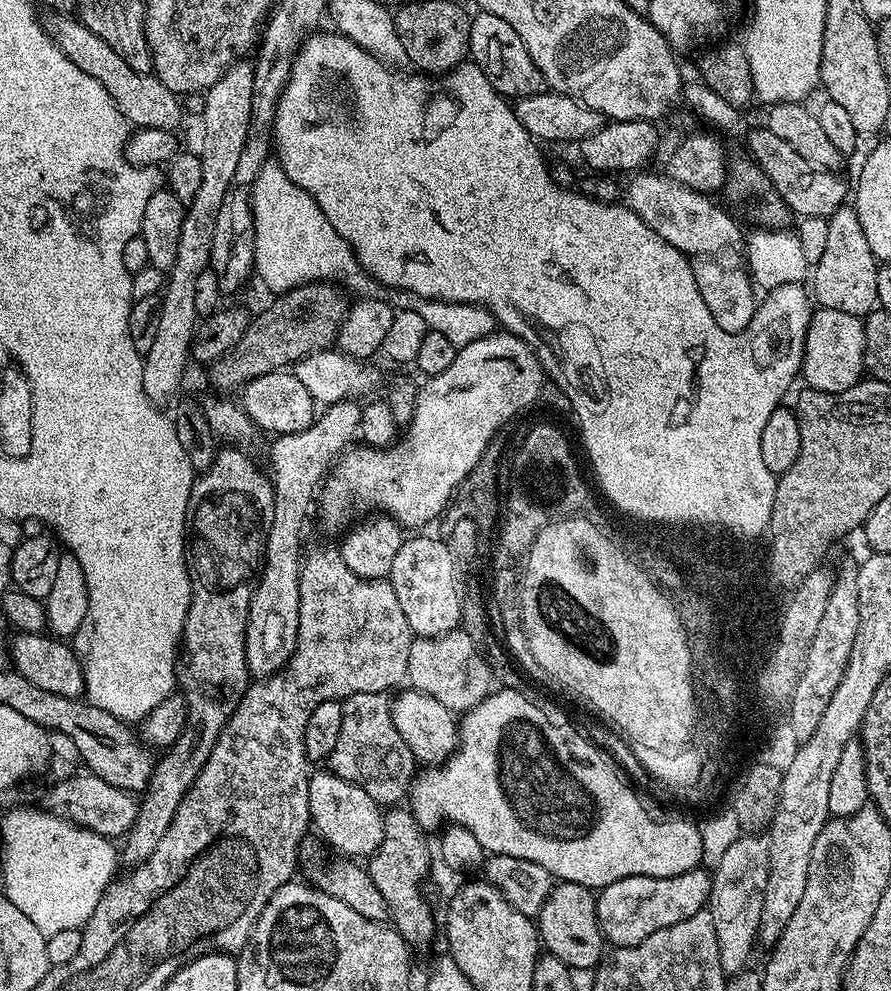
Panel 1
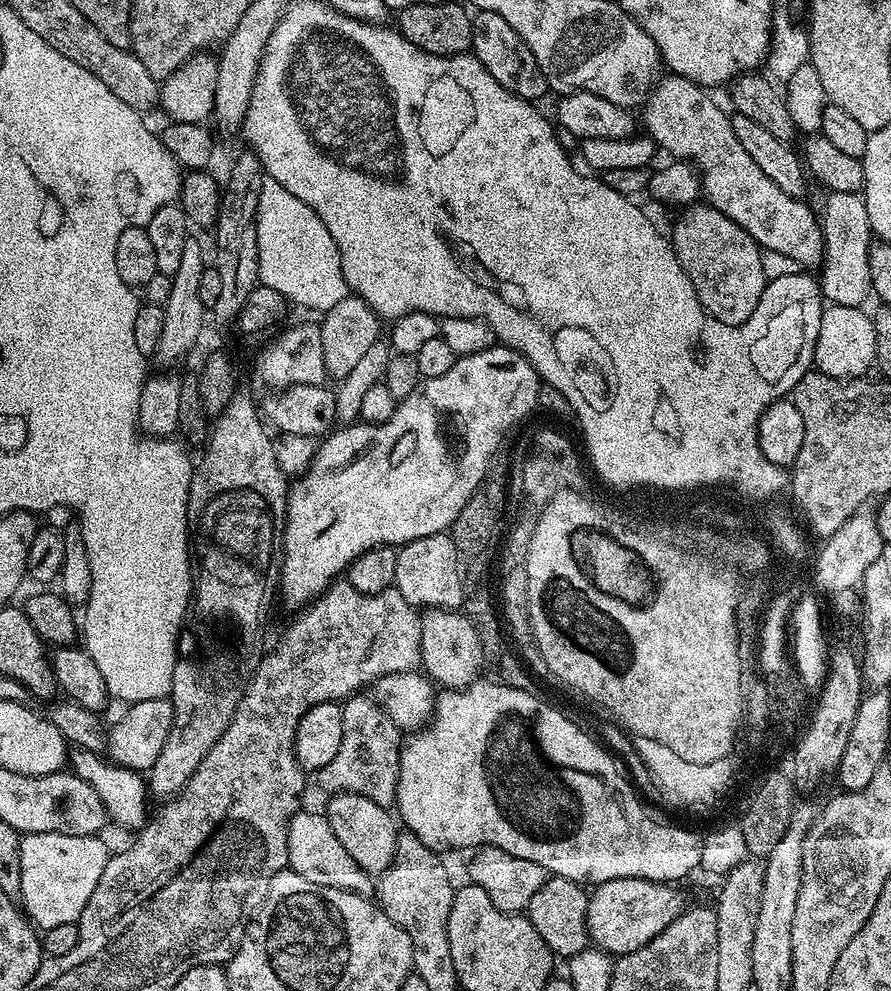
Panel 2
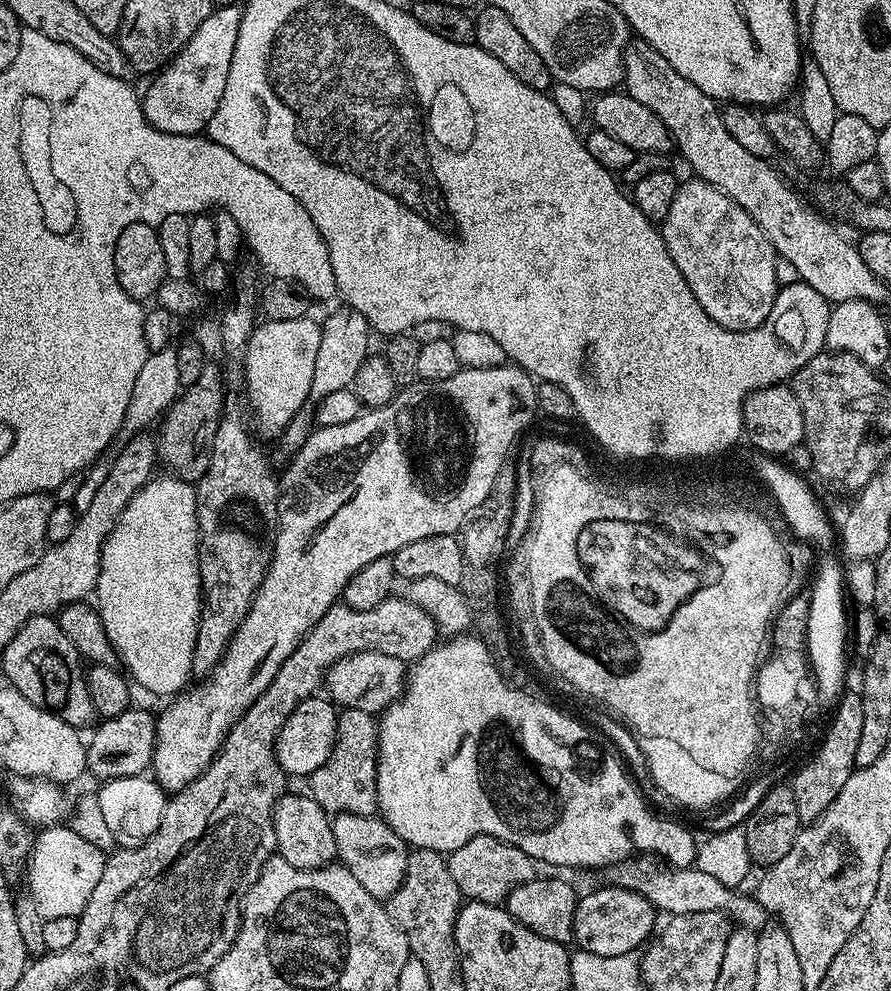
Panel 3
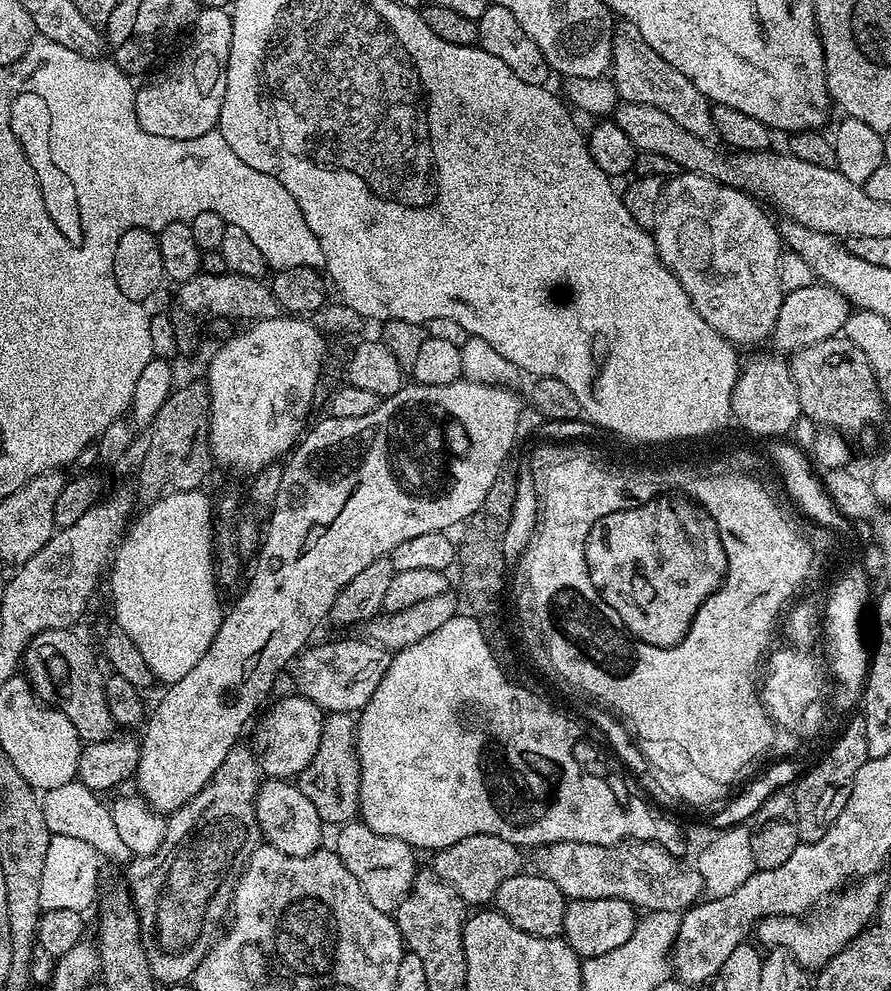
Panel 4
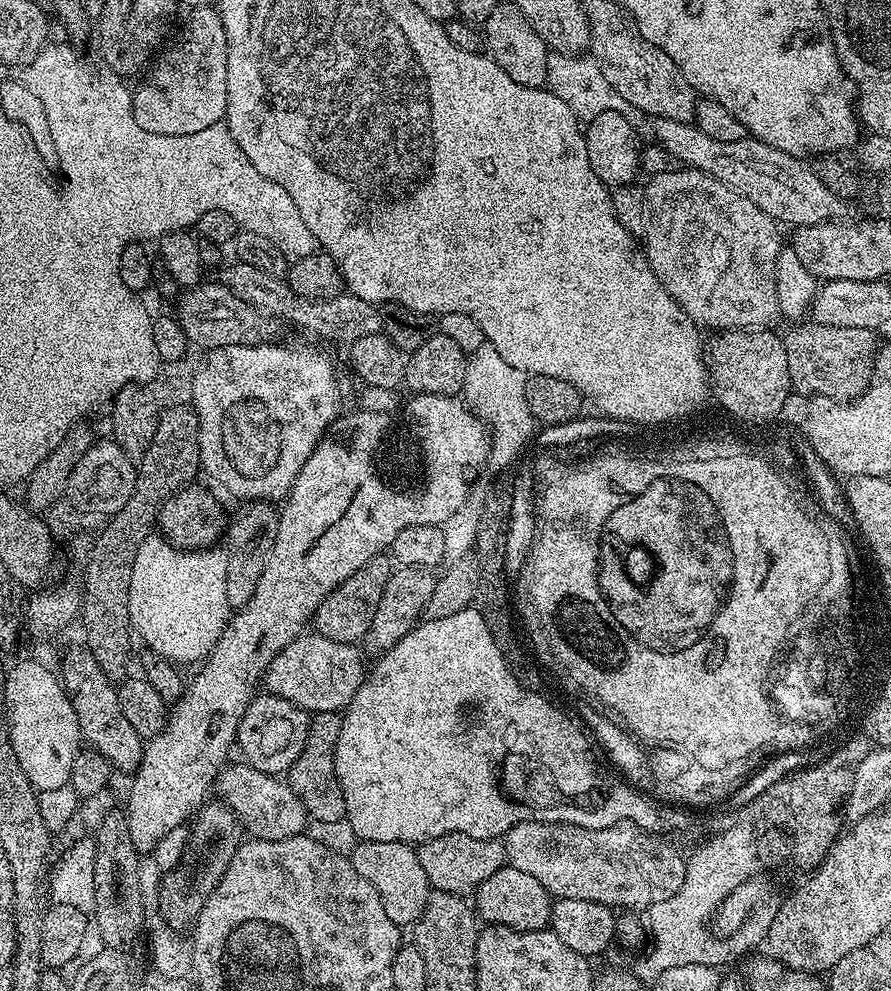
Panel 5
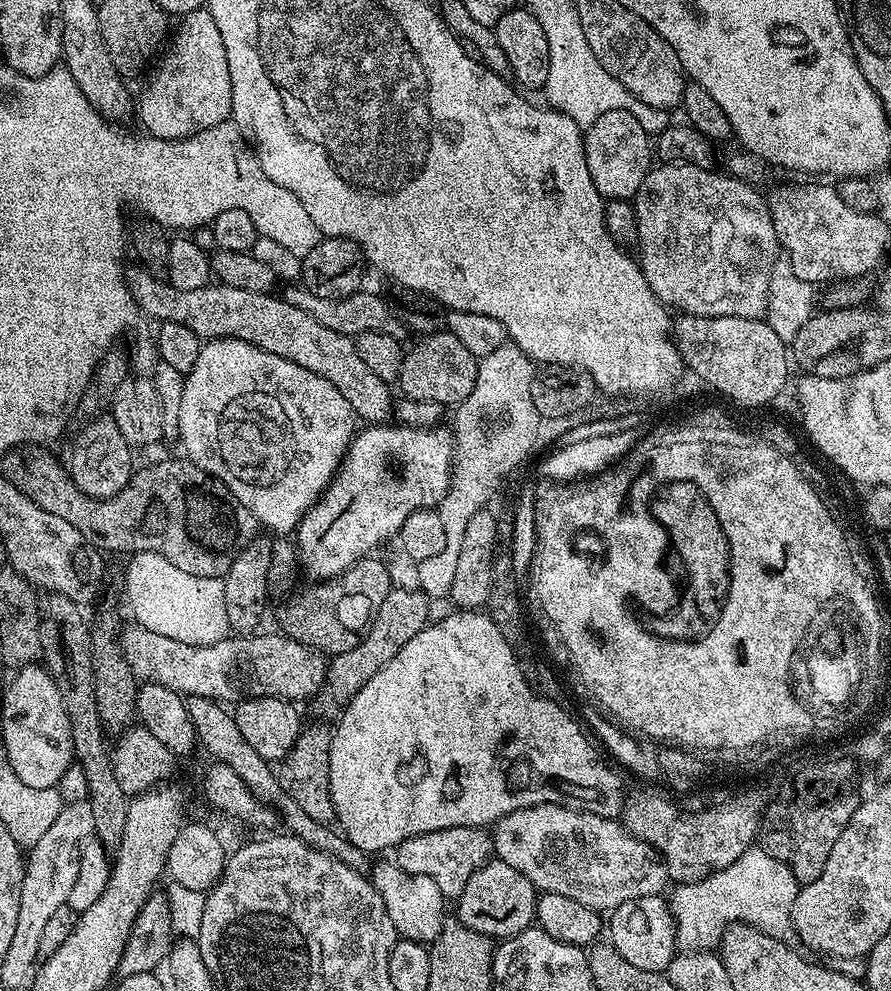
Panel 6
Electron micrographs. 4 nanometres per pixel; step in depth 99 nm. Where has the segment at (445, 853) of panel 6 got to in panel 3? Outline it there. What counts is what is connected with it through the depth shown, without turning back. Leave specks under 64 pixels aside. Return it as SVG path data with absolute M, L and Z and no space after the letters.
M475 836L466 842L466 846L458 846L447 857L448 869L458 882L461 897L477 900L483 904L503 905L508 895L519 886L537 879L537 861L528 856L518 846L510 846L493 836Z

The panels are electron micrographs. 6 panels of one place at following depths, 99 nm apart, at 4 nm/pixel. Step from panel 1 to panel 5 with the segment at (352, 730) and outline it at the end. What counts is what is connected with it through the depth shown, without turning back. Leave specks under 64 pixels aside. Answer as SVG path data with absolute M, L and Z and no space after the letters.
M317 712L309 719L306 746L302 746L302 754L293 762L286 773L286 783L301 800L307 815L320 824L336 824L346 817L346 798L342 798L342 786L336 777L336 747L338 734L342 734L342 716L340 712Z

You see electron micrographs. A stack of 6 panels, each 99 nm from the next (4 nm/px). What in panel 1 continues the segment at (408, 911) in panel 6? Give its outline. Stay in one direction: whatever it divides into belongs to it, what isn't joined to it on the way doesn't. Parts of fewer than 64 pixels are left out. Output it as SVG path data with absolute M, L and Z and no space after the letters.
M331 770L323 771L313 771L308 778L311 827L317 828L324 835L325 842L341 852L341 857L372 857L378 846L382 846L384 812L381 805L376 804L374 798L370 798L370 794L366 794L366 790L362 790L358 785L338 778Z

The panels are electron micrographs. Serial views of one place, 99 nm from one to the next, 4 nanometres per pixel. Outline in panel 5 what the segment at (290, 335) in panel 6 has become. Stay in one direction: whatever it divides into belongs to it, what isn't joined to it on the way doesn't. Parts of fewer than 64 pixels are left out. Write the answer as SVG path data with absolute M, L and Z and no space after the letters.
M201 282L196 287L187 289L175 307L174 315L179 320L189 345L196 347L197 344L203 350L263 344L271 337L268 335L272 332L273 321L219 282Z

